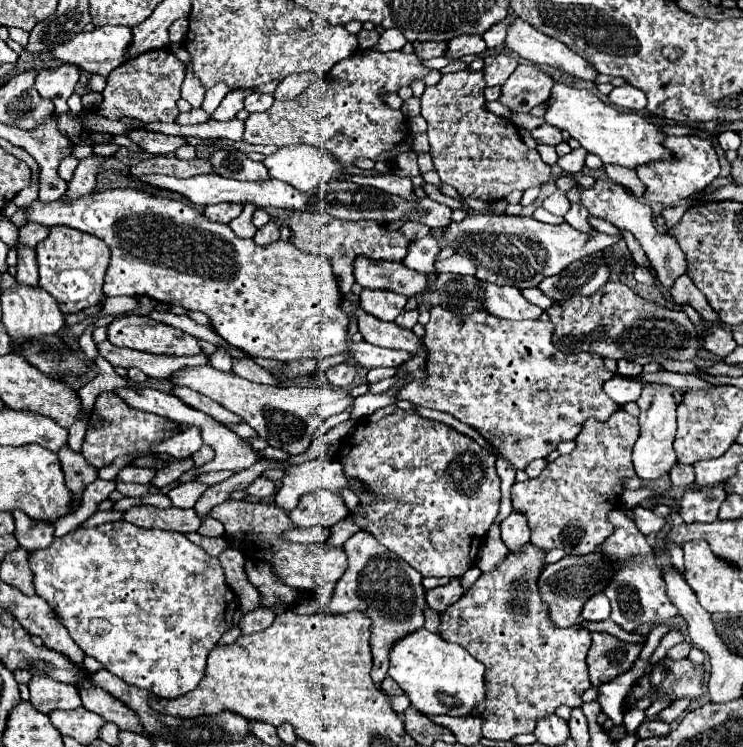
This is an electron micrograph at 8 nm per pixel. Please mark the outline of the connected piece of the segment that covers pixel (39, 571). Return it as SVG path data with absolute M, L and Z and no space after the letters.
M126 521L104 523L104 525L92 527L92 529L76 529L76 531L66 533L60 539L54 539L50 547L30 553L30 569L34 571L36 595L48 599L48 603L56 609L62 623L70 631L70 637L76 641L76 645L84 653L98 659L104 665L104 669L108 669L110 673L114 673L116 677L120 677L128 685L146 689L148 693L156 695L156 697L164 697L164 699L174 699L174 697L180 697L180 695L196 689L196 685L200 683L200 677L204 677L208 653L216 647L222 633L226 633L232 627L232 617L234 617L234 611L236 611L236 599L234 599L234 593L232 593L230 585L224 579L224 571L220 567L218 557L210 557L198 545L192 545L192 541L188 541L178 531L142 529L142 527L136 527L136 525L126 523Z

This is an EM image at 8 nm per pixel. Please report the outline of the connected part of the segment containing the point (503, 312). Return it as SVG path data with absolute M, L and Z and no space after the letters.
M484 283L484 305L486 311L496 315L496 317L504 317L508 321L524 321L524 319L538 319L544 311L526 301L520 291L516 287L500 287L500 285L488 285Z

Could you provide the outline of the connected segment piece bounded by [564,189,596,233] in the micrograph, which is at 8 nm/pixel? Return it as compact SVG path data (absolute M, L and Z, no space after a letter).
M570 189L570 191L568 191L568 199L570 199L572 207L570 207L570 211L564 215L564 219L566 219L574 229L578 229L578 231L594 233L596 229L594 229L594 227L590 225L590 221L588 221L590 213L588 213L588 209L584 209L584 205L580 205L580 199L576 197L576 189Z

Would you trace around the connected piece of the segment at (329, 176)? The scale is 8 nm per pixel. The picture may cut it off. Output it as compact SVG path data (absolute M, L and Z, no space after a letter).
M310 145L282 147L274 155L268 155L264 165L272 179L290 183L298 191L318 189L320 185L326 185L346 173L346 169L338 167L332 153Z

